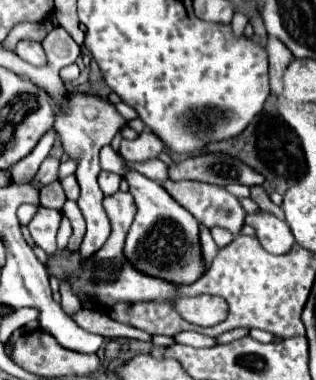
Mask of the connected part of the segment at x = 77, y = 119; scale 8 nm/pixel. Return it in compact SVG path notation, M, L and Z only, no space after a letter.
M72 92L68 96L68 112L62 114L56 110L56 122L54 122L54 128L56 132L60 134L60 140L62 140L62 148L64 152L76 160L78 168L76 168L76 178L78 178L78 184L80 184L80 198L78 198L78 206L84 214L84 220L86 220L86 236L82 240L82 246L80 246L80 252L84 254L84 258L88 258L90 254L94 254L108 238L110 234L110 222L108 218L100 218L98 212L104 212L102 208L102 190L96 182L98 178L98 172L100 172L100 164L98 164L98 152L102 146L110 144L110 140L114 138L114 134L124 126L124 118L116 112L116 108L98 98L96 94L78 94L78 92Z

